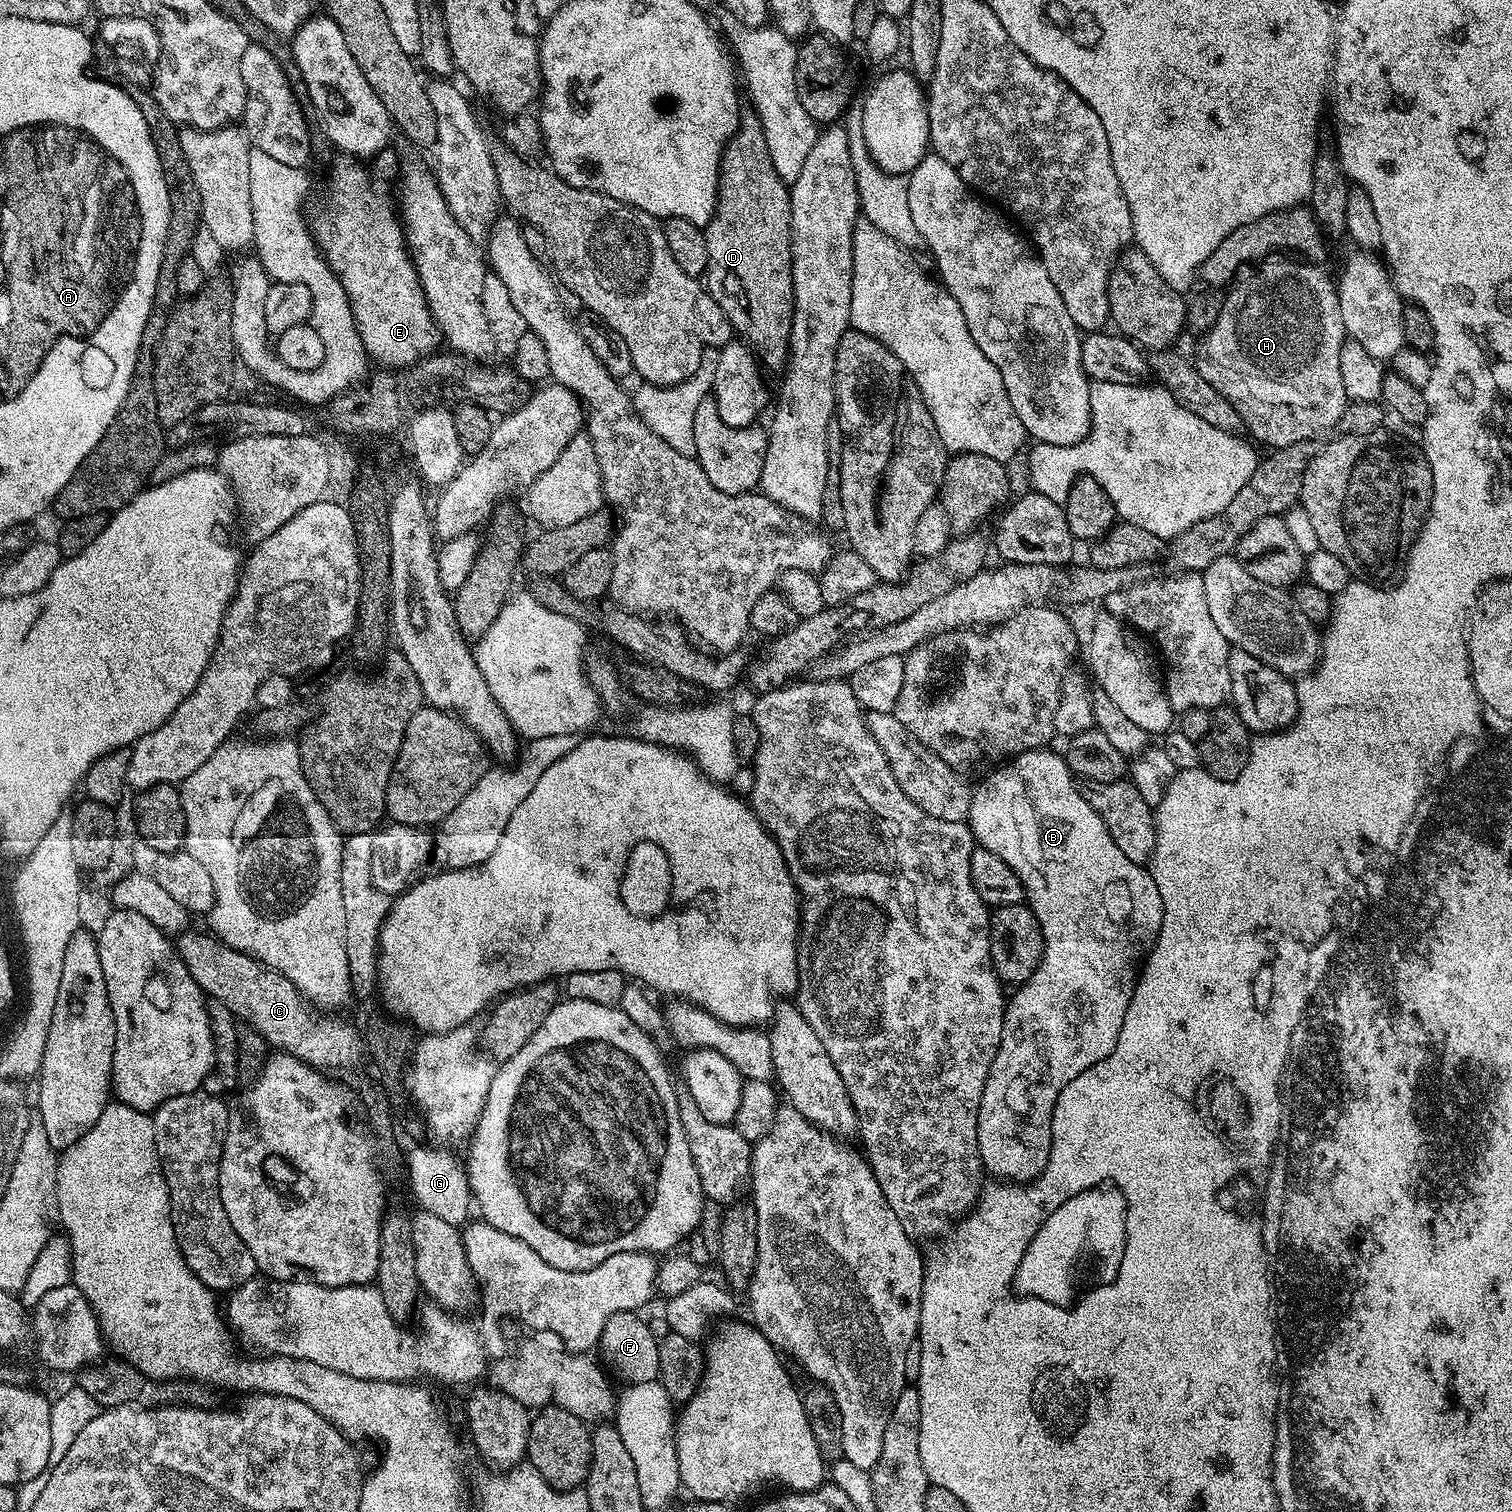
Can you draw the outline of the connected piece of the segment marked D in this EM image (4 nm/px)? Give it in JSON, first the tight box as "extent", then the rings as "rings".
{"extent":[704,114,794,373],"rings":[[[744,114],[740,117],[740,125],[733,136],[728,137],[728,144],[724,148],[724,156],[720,160],[720,189],[716,195],[716,215],[712,221],[704,228],[704,237],[706,238],[706,250],[708,251],[708,270],[706,281],[707,295],[722,306],[722,314],[730,318],[733,333],[743,343],[752,349],[757,361],[765,369],[779,373],[788,363],[788,339],[792,333],[792,319],[794,318],[794,278],[792,277],[792,193],[789,185],[779,177],[778,172],[771,162],[770,151],[766,146],[766,137],[763,133],[763,127],[756,114]]]}

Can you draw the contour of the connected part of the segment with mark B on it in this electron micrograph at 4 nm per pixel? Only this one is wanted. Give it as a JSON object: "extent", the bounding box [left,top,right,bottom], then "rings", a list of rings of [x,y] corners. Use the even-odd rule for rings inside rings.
{"extent":[966,747,1164,1186],"rings":[[[1047,747],[1043,748],[1031,748],[1029,752],[1021,752],[1020,755],[1011,757],[1007,762],[999,765],[995,770],[989,771],[987,775],[983,777],[984,780],[980,785],[975,785],[972,793],[972,801],[970,802],[970,814],[966,821],[969,828],[972,829],[972,835],[975,843],[979,847],[990,850],[990,854],[998,854],[998,858],[1002,858],[1002,862],[1006,862],[1010,866],[1010,870],[1014,870],[1014,874],[1018,874],[1018,878],[1024,883],[1024,891],[1026,893],[1026,903],[1031,908],[1034,918],[1038,918],[1040,923],[1040,929],[1042,930],[1042,938],[1044,939],[1044,953],[1040,959],[1040,964],[1034,970],[1034,974],[1025,984],[1019,985],[1015,989],[1016,992],[1011,993],[1010,999],[1007,1001],[1004,1010],[1004,1025],[1002,1026],[1002,1038],[1000,1039],[1000,1045],[998,1050],[994,1054],[992,1059],[992,1065],[990,1066],[990,1074],[986,1078],[986,1086],[982,1090],[982,1102],[980,1103],[980,1109],[978,1110],[978,1150],[980,1151],[980,1163],[983,1171],[988,1172],[992,1176],[1001,1176],[1001,1181],[1011,1182],[1016,1186],[1024,1186],[1029,1182],[1035,1181],[1041,1173],[1044,1172],[1046,1162],[1050,1158],[1050,1146],[1052,1145],[1052,1111],[1054,1106],[1058,1102],[1058,1094],[1062,1094],[1062,1090],[1070,1082],[1074,1082],[1074,1078],[1078,1078],[1078,1074],[1082,1074],[1082,1070],[1090,1070],[1090,1066],[1094,1066],[1098,1062],[1102,1062],[1106,1057],[1114,1050],[1114,1046],[1118,1046],[1118,1034],[1122,1034],[1122,1022],[1126,1018],[1126,1010],[1130,1006],[1130,998],[1132,997],[1132,991],[1136,989],[1136,982],[1138,979],[1138,973],[1142,968],[1142,961],[1147,957],[1148,953],[1152,951],[1152,947],[1156,944],[1156,939],[1160,933],[1160,927],[1162,926],[1162,918],[1164,917],[1164,911],[1162,910],[1162,894],[1158,894],[1158,886],[1154,886],[1154,878],[1151,871],[1144,864],[1135,864],[1130,862],[1130,858],[1126,858],[1126,854],[1122,854],[1122,850],[1118,850],[1118,842],[1114,842],[1114,838],[1110,838],[1110,830],[1106,830],[1106,822],[1099,816],[1094,810],[1094,806],[1088,801],[1087,795],[1083,791],[1079,792],[1076,789],[1078,784],[1077,777],[1073,775],[1071,769],[1068,768],[1067,762],[1063,755],[1056,752],[1048,752]]]}

